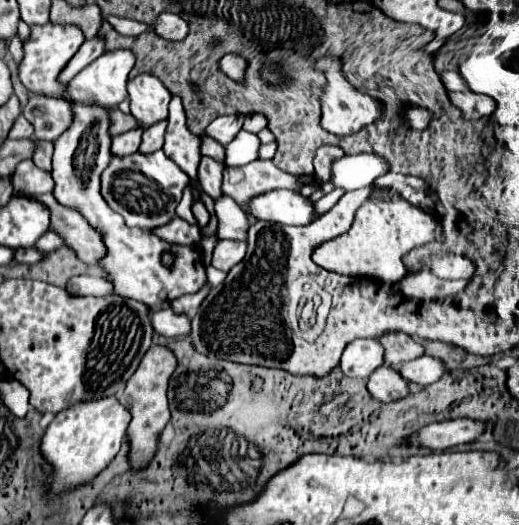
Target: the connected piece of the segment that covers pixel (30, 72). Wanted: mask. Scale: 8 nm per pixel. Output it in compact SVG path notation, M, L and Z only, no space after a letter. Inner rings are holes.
M41 24L41 26L29 26L31 34L23 42L23 58L19 62L19 80L21 84L39 96L49 96L49 98L65 98L63 94L67 92L67 86L59 82L61 70L67 66L67 62L73 58L73 54L79 50L79 46L85 42L83 30L75 24Z

